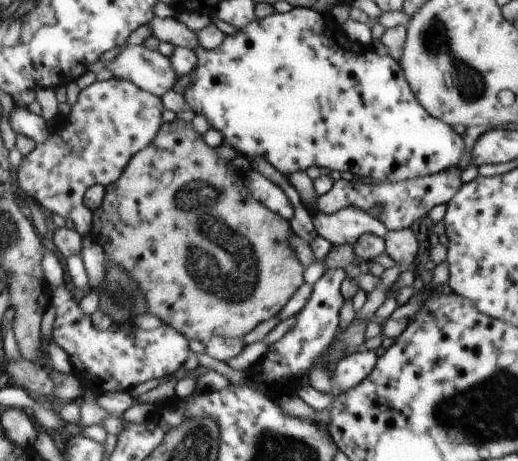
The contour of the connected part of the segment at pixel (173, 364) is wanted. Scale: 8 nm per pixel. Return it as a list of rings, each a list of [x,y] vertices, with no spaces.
[[[65,284],[55,291],[54,307],[57,309],[57,318],[53,339],[69,353],[74,375],[82,388],[95,395],[122,393],[151,379],[169,377],[177,373],[191,357],[190,339],[168,324],[152,331],[133,331],[129,326],[117,331],[98,329],[92,315],[83,310],[77,292],[69,291]]]

